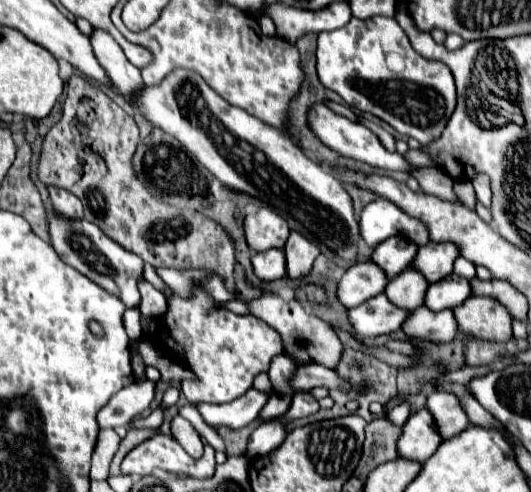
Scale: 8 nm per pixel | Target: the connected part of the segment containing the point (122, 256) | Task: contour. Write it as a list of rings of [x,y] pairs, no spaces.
[[[50,207],[46,209],[48,215],[48,227],[50,227],[50,239],[52,247],[58,253],[58,257],[86,275],[96,285],[104,287],[106,291],[114,293],[120,301],[124,301],[126,307],[134,307],[140,303],[138,293],[138,277],[142,275],[142,259],[134,255],[132,251],[126,251],[120,243],[112,241],[102,229],[86,219],[68,219],[58,213],[54,213]]]

